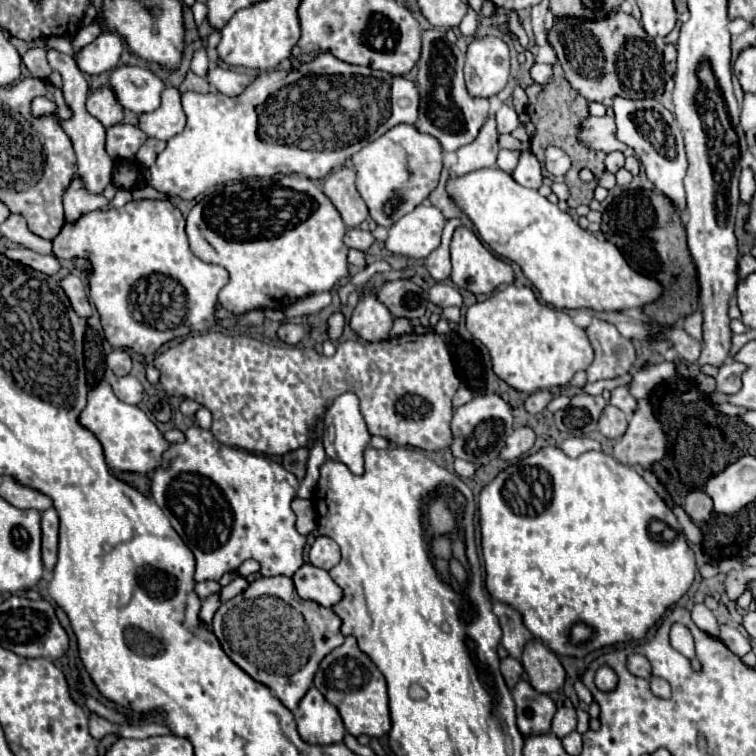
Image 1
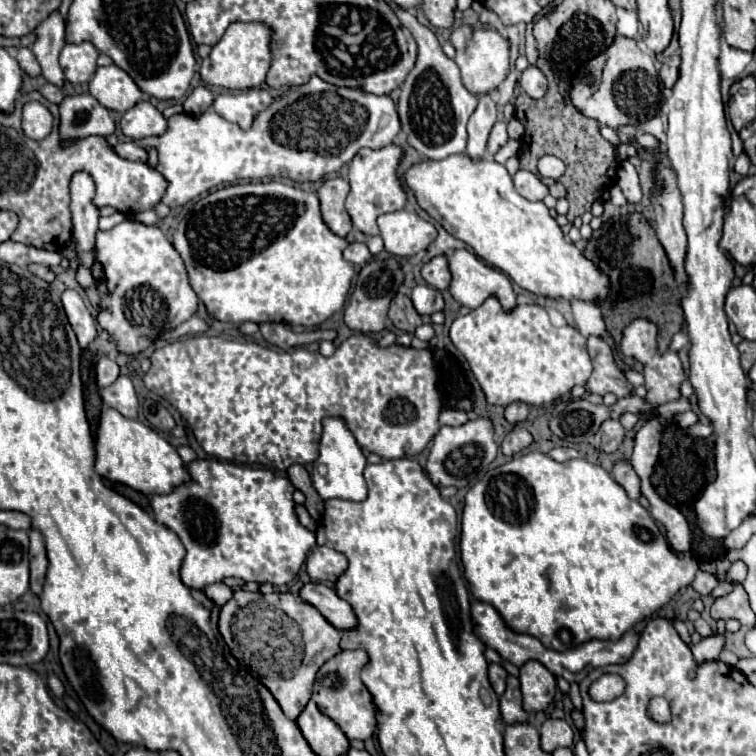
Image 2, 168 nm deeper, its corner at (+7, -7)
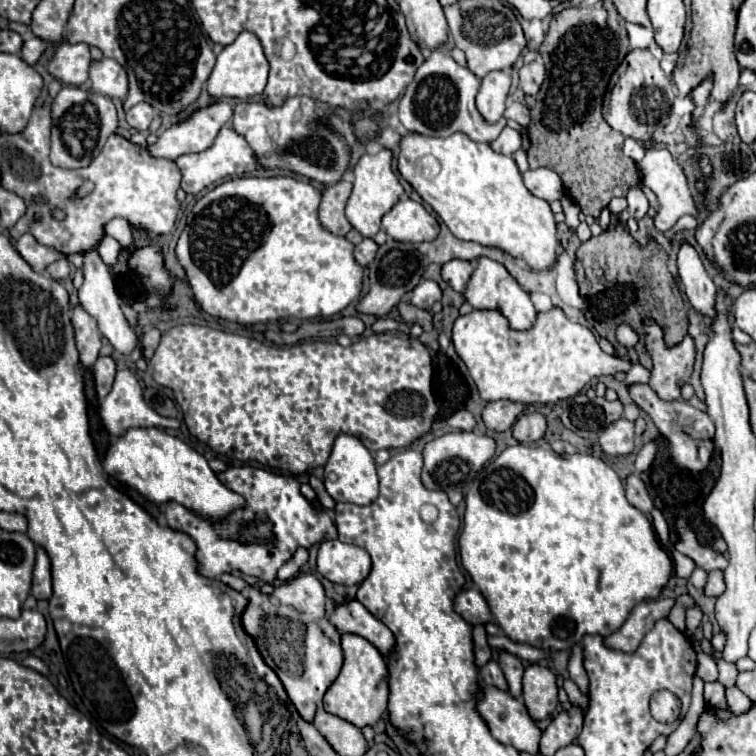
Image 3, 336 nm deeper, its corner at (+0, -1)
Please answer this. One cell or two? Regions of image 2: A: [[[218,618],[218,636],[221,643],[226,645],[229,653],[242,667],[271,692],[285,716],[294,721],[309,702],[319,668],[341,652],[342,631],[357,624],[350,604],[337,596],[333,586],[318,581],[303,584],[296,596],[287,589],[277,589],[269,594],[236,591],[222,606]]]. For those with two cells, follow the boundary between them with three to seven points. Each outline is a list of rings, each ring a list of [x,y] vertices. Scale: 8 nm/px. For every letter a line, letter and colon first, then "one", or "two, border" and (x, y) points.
A: two, border (295, 597), (310, 603), (341, 631)

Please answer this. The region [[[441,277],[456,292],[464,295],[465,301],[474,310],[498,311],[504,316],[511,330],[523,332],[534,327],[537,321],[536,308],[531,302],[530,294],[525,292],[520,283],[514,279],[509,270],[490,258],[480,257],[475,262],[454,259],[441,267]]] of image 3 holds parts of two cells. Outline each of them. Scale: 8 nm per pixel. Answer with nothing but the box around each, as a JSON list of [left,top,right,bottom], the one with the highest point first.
[[463,257,538,332],[441,259,475,292]]

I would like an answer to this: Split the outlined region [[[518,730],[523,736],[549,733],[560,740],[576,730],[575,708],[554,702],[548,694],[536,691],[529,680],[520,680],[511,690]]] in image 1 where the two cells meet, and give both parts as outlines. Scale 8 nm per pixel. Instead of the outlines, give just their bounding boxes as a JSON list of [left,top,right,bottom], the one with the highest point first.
[[511,680,558,736],[550,704,577,740]]

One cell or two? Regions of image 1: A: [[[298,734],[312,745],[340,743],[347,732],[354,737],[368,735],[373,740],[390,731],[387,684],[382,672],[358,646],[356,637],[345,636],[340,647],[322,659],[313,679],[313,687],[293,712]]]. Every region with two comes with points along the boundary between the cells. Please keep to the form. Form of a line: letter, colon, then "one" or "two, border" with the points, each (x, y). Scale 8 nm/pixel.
A: two, border (313, 686), (335, 708), (347, 731)

